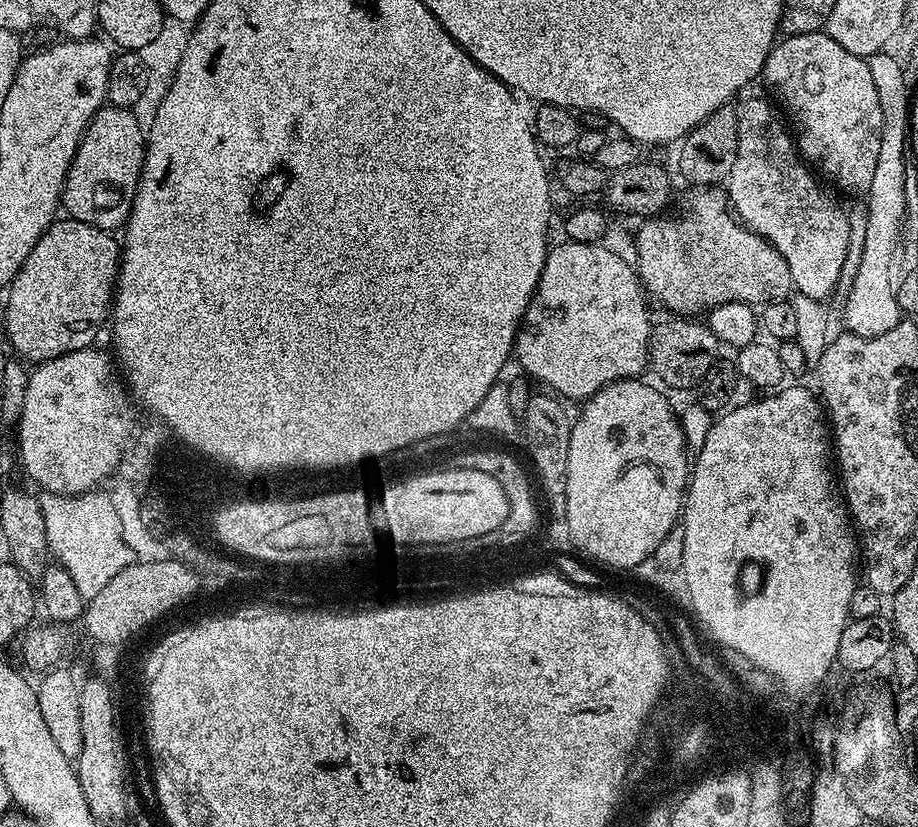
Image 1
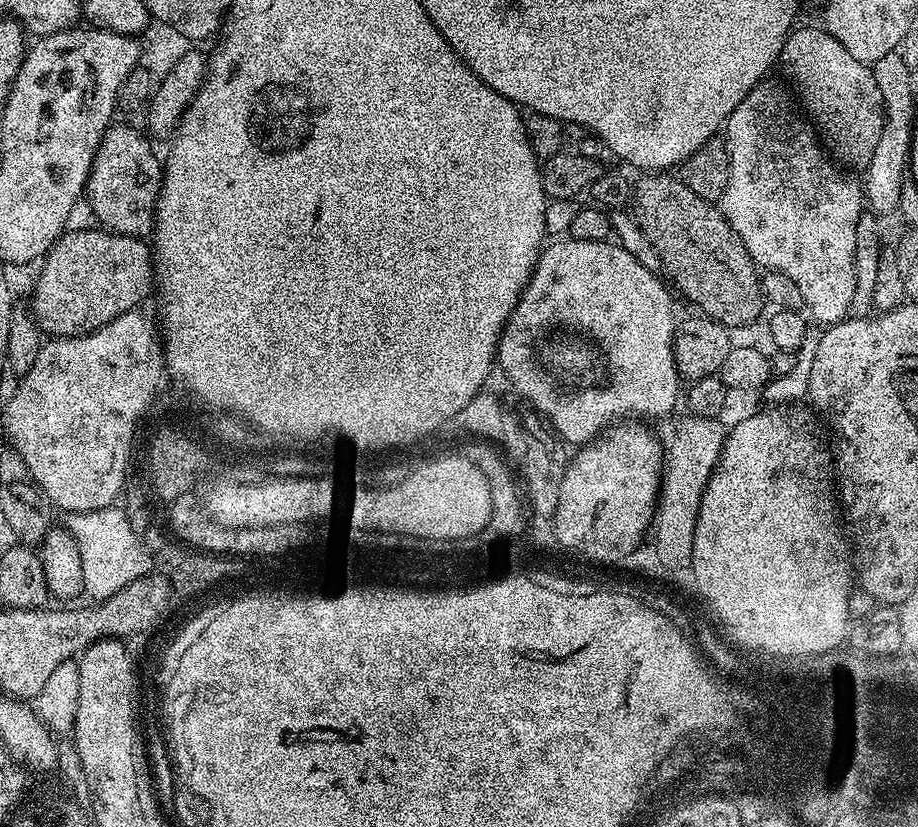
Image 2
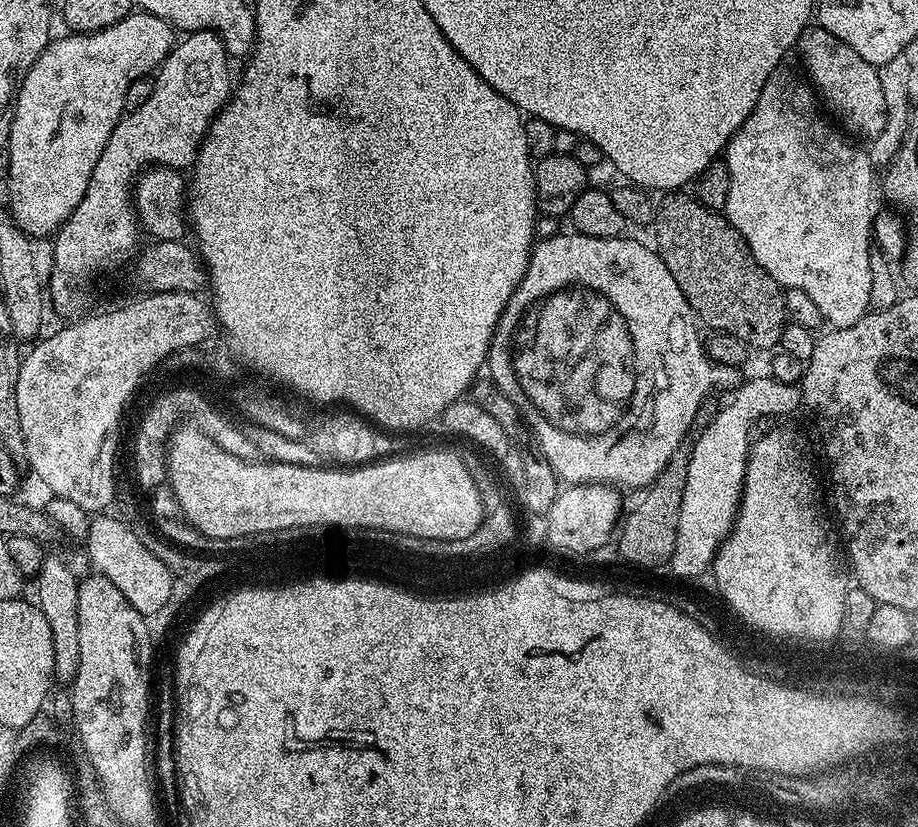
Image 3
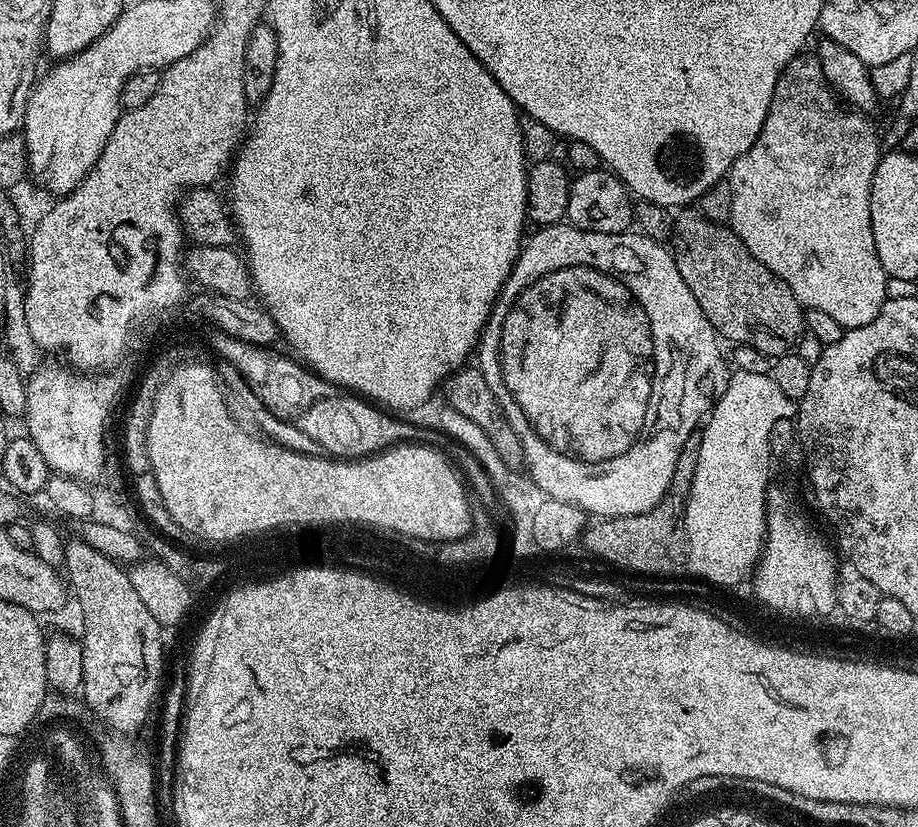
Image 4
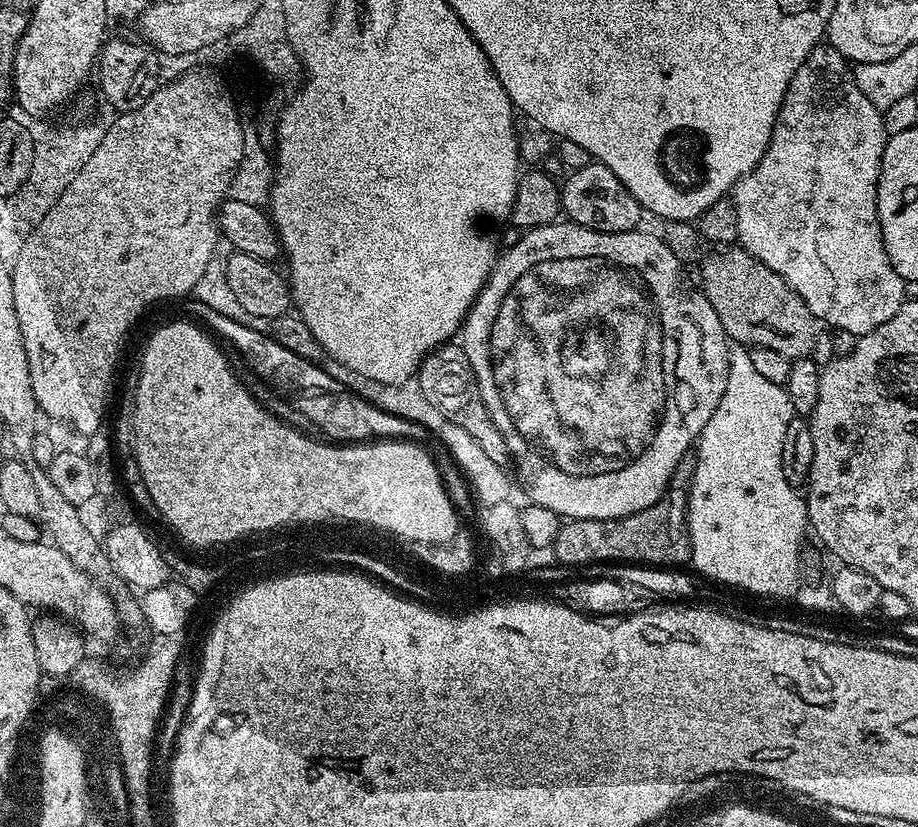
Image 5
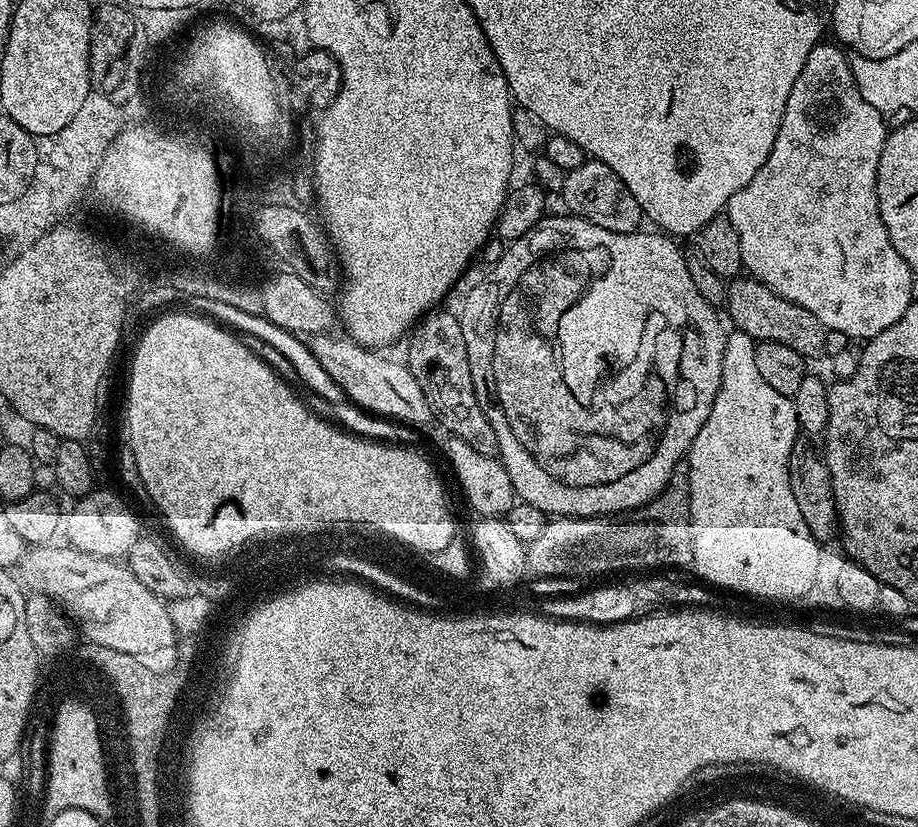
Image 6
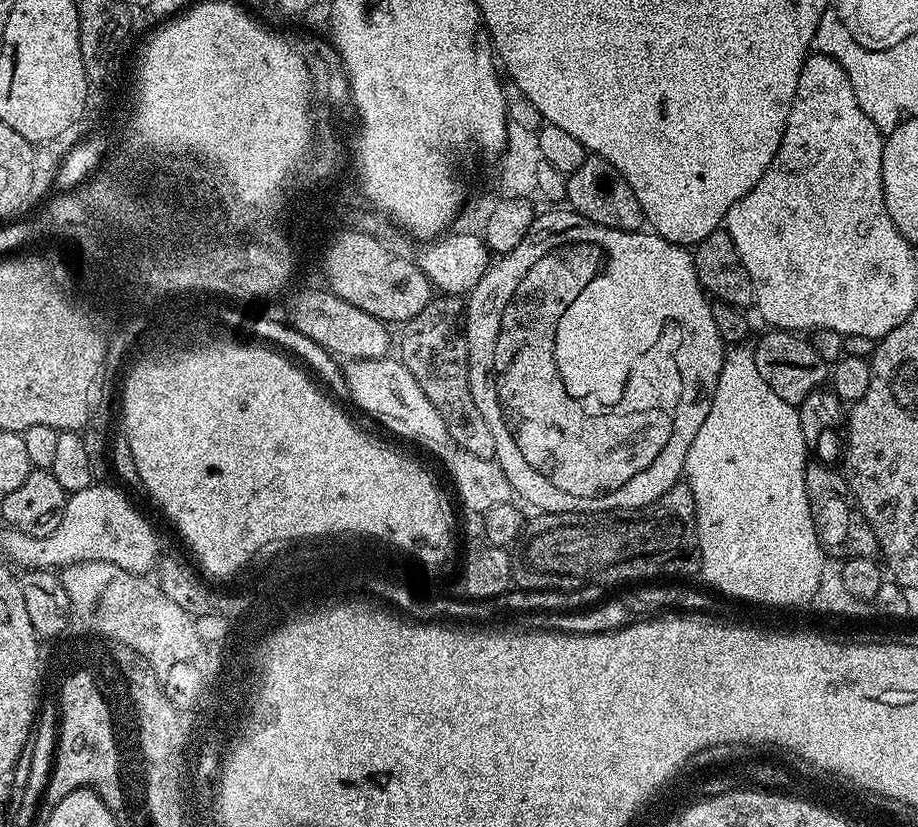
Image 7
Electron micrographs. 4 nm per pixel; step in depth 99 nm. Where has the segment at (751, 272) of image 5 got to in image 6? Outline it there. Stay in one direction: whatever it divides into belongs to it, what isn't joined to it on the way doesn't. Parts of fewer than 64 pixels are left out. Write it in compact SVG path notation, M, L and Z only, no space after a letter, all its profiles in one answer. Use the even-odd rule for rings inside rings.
M736 278L728 284L726 313L741 332L750 334L754 341L781 343L796 351L800 356L811 358L824 352L828 329L810 310L798 306L792 300L782 298L770 290L770 286L751 278Z

